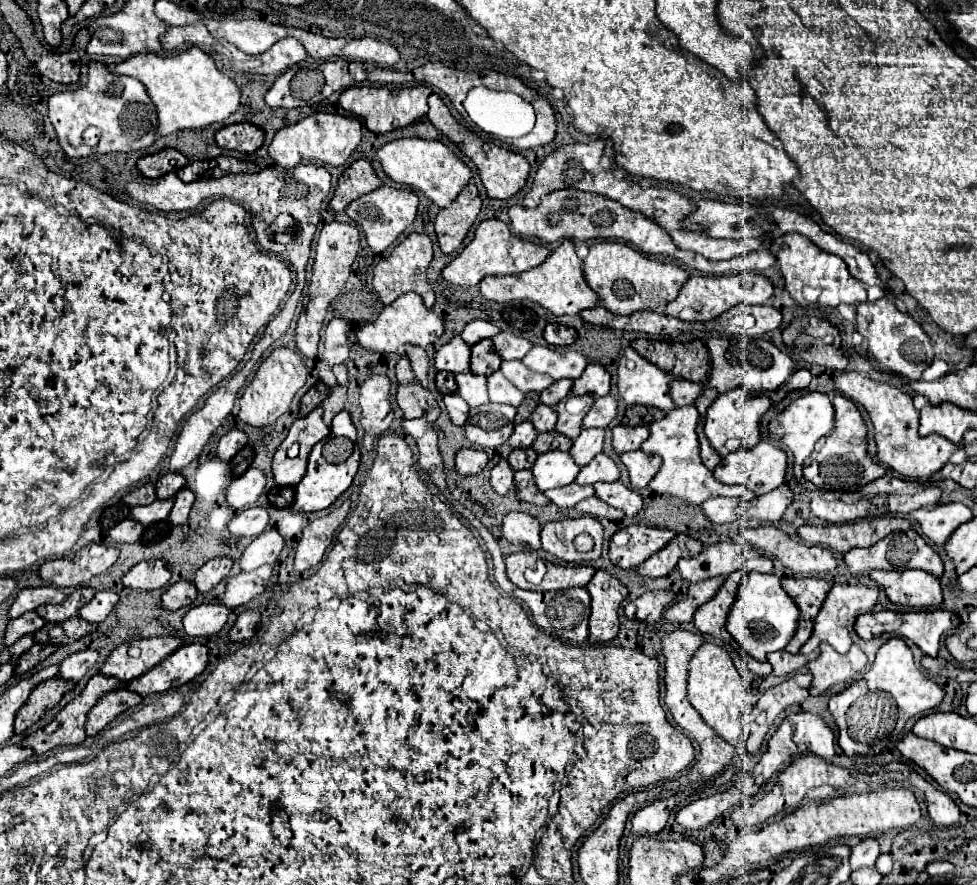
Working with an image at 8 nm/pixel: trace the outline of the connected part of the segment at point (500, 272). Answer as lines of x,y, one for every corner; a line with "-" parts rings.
484,220
476,228
474,240
442,270
446,282
456,286
478,286
484,276
506,276
506,274
520,274
526,272
546,260
550,250
542,244
534,244
530,240
518,238
510,232
510,228
502,220

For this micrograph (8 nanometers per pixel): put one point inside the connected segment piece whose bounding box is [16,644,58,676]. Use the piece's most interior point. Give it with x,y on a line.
38,652

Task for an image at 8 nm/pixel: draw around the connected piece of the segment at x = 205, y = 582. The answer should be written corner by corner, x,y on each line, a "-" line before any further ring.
220,556
220,558
214,558
210,562
206,562
194,576
194,584
198,588
198,592
208,592
212,590
222,578
228,576
230,568
232,568
232,558
228,556

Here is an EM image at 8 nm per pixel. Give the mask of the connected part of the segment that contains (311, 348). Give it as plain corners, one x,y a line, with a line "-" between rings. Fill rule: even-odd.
328,222
324,224
320,238
318,238
318,246
316,246
316,260
312,266
312,280
310,280
310,288
308,288
308,304
304,308
304,312
298,318
298,326
296,326
296,344
298,350
306,356
306,358
314,358
316,356
316,348
320,342
320,328
324,324
326,312
330,302
340,294
340,290
344,288
348,274
350,274
350,266
358,254
360,248
360,236
358,236
358,228
352,224
344,224
344,222

